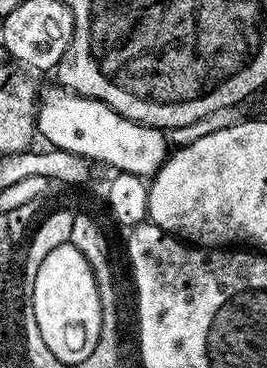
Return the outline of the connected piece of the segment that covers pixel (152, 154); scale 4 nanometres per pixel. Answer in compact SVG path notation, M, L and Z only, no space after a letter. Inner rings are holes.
M54 87L43 93L39 101L39 113L37 112L37 133L43 137L48 146L69 151L78 157L86 157L88 162L101 161L105 165L112 165L112 170L120 173L132 173L144 179L155 176L163 162L169 156L169 137L164 130L154 129L152 125L139 125L128 117L122 117L117 111L113 111L105 103L101 103L96 97L83 97L80 93L72 93L69 89Z

